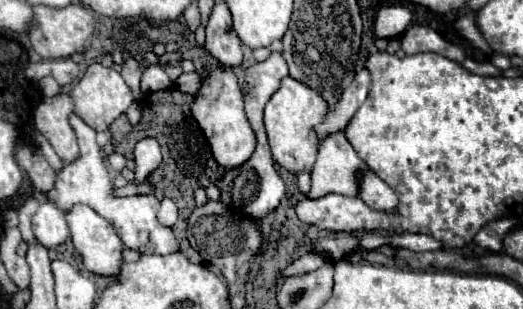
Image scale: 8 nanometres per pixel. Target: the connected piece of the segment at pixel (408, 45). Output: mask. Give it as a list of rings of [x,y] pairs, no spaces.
[[[410,26],[402,38],[402,50],[406,54],[418,54],[418,52],[434,52],[440,54],[444,58],[450,58],[454,62],[462,62],[464,60],[464,50],[458,46],[448,44],[438,32],[434,32],[430,26]]]

